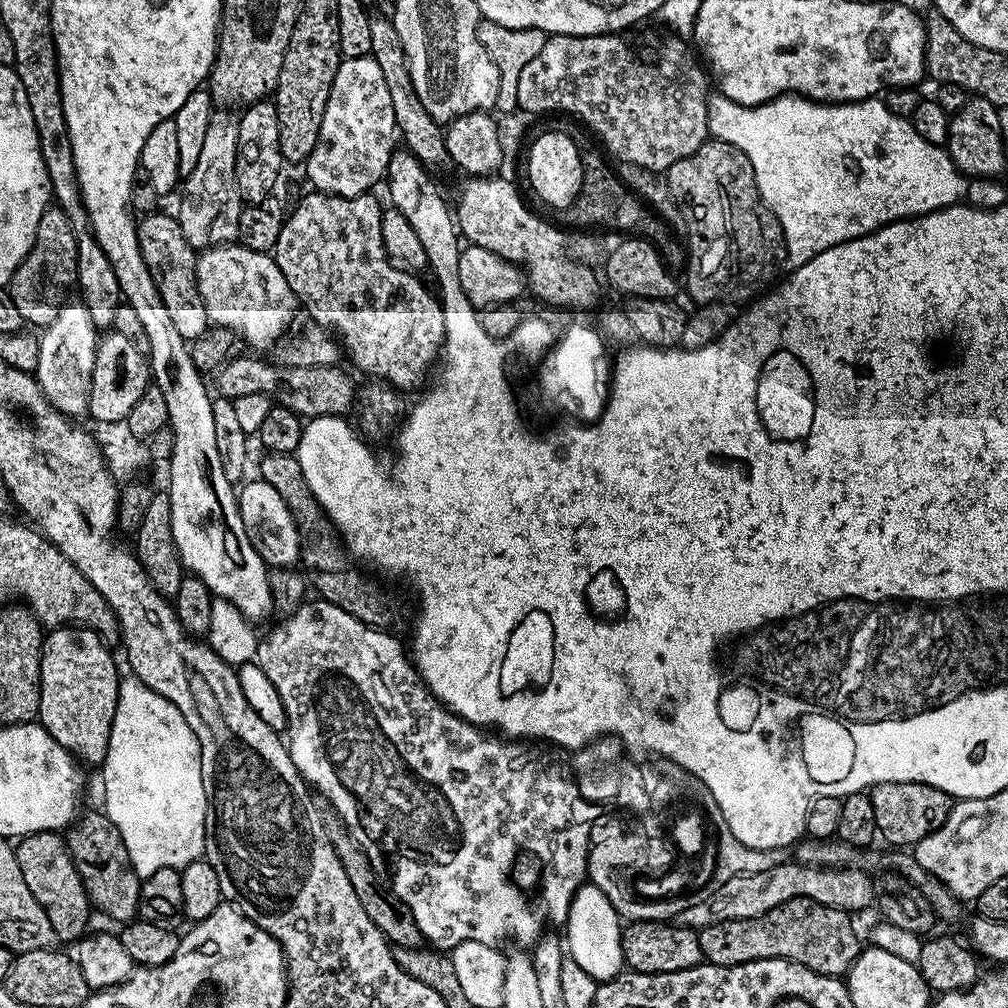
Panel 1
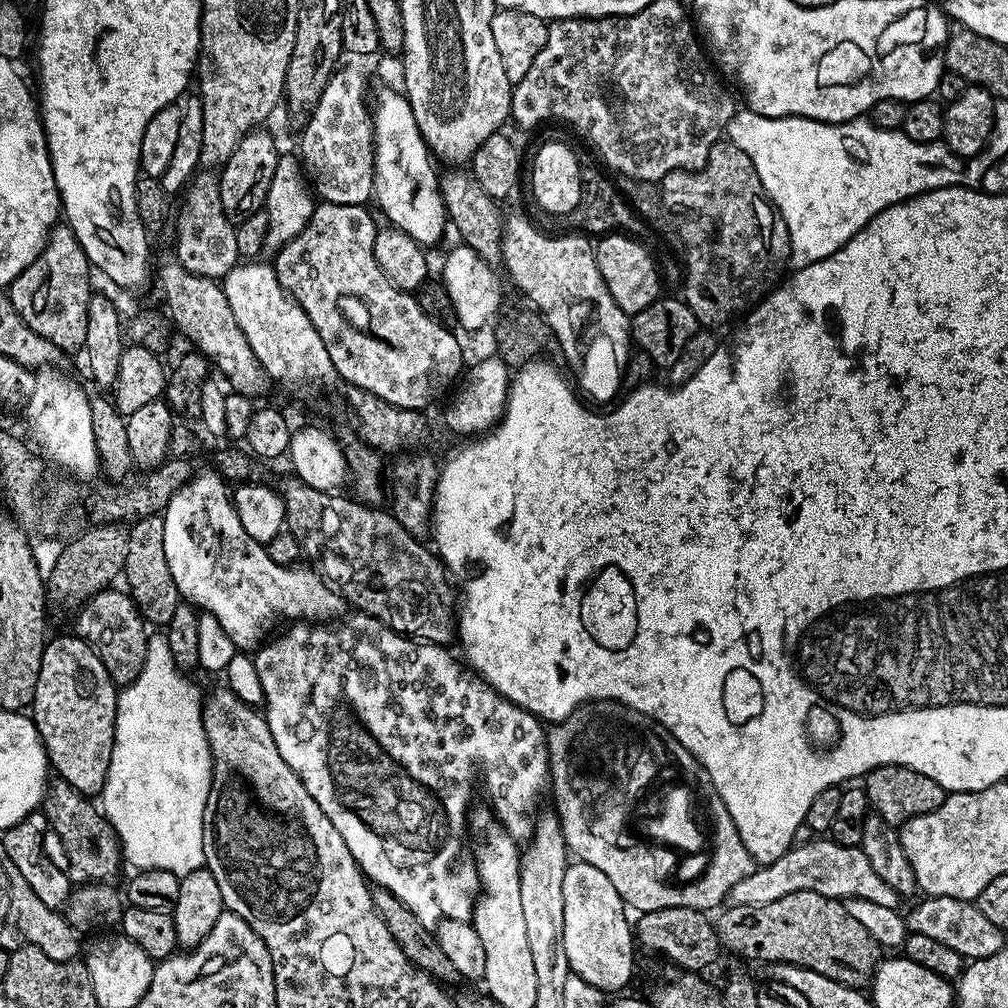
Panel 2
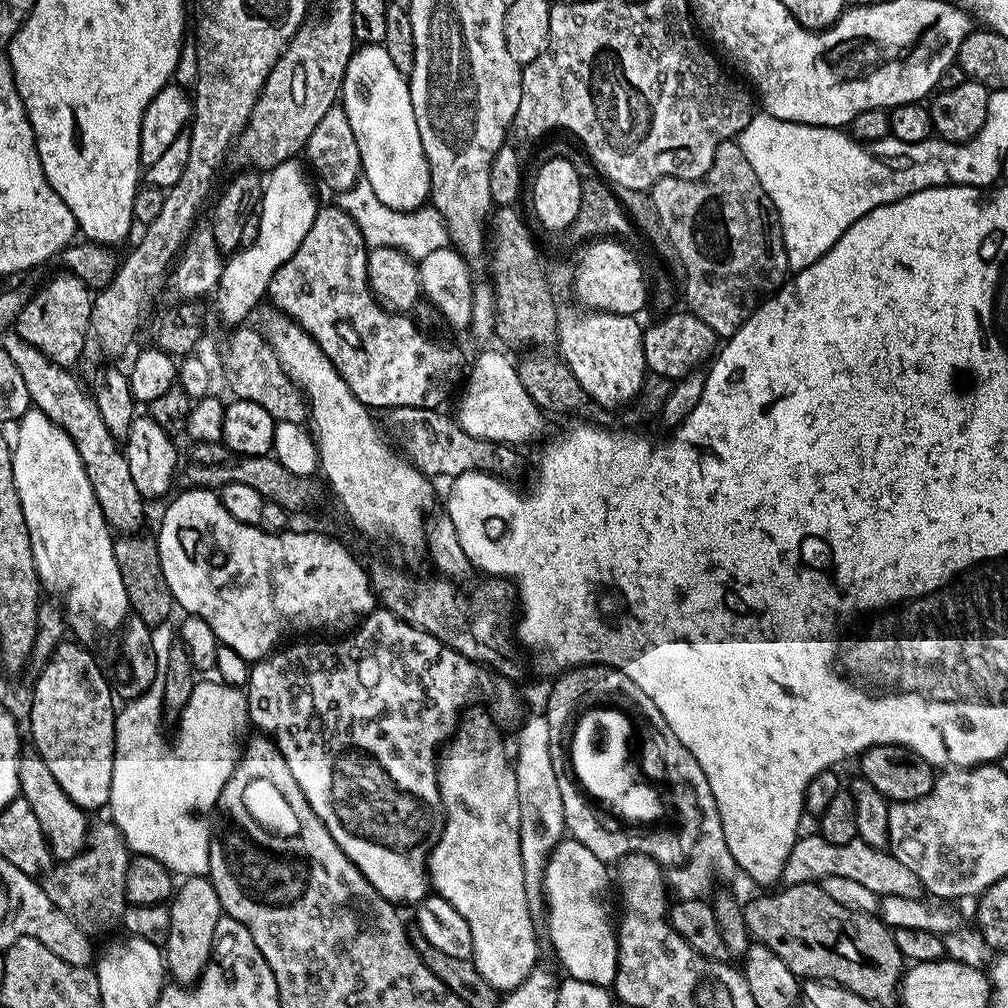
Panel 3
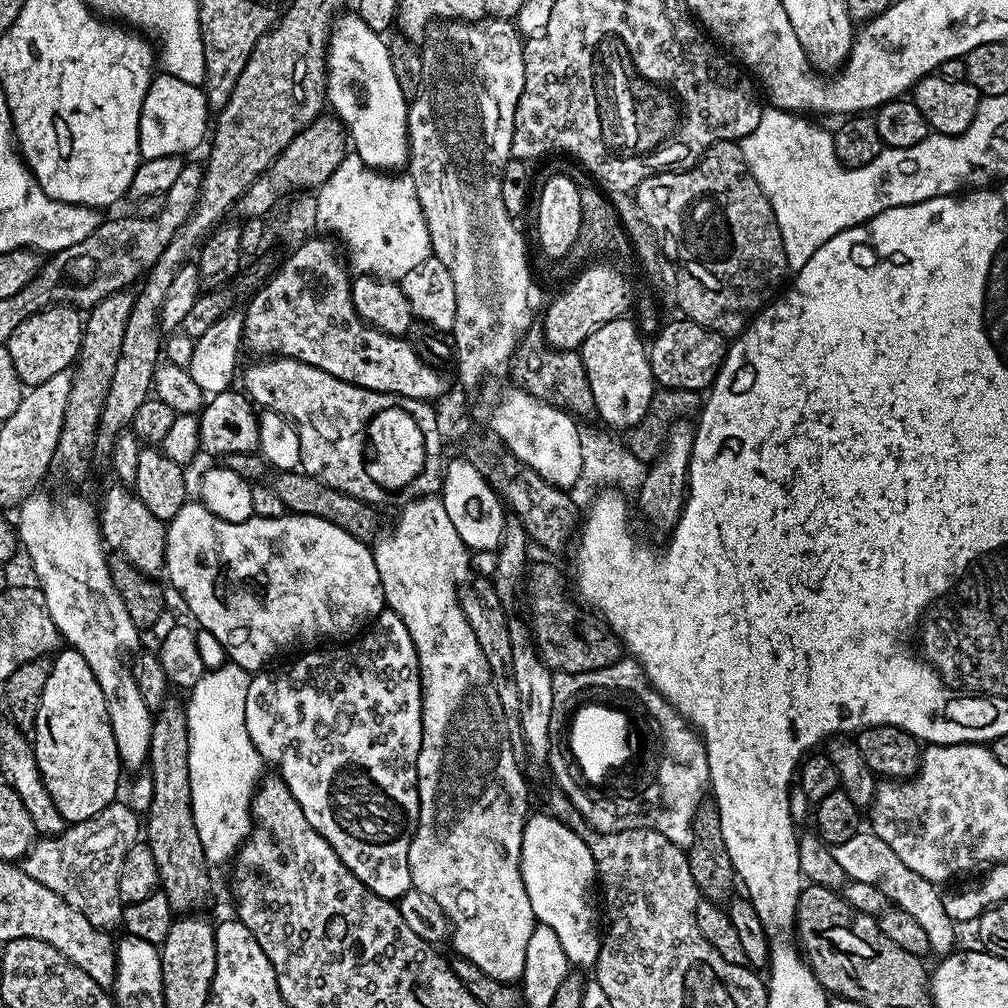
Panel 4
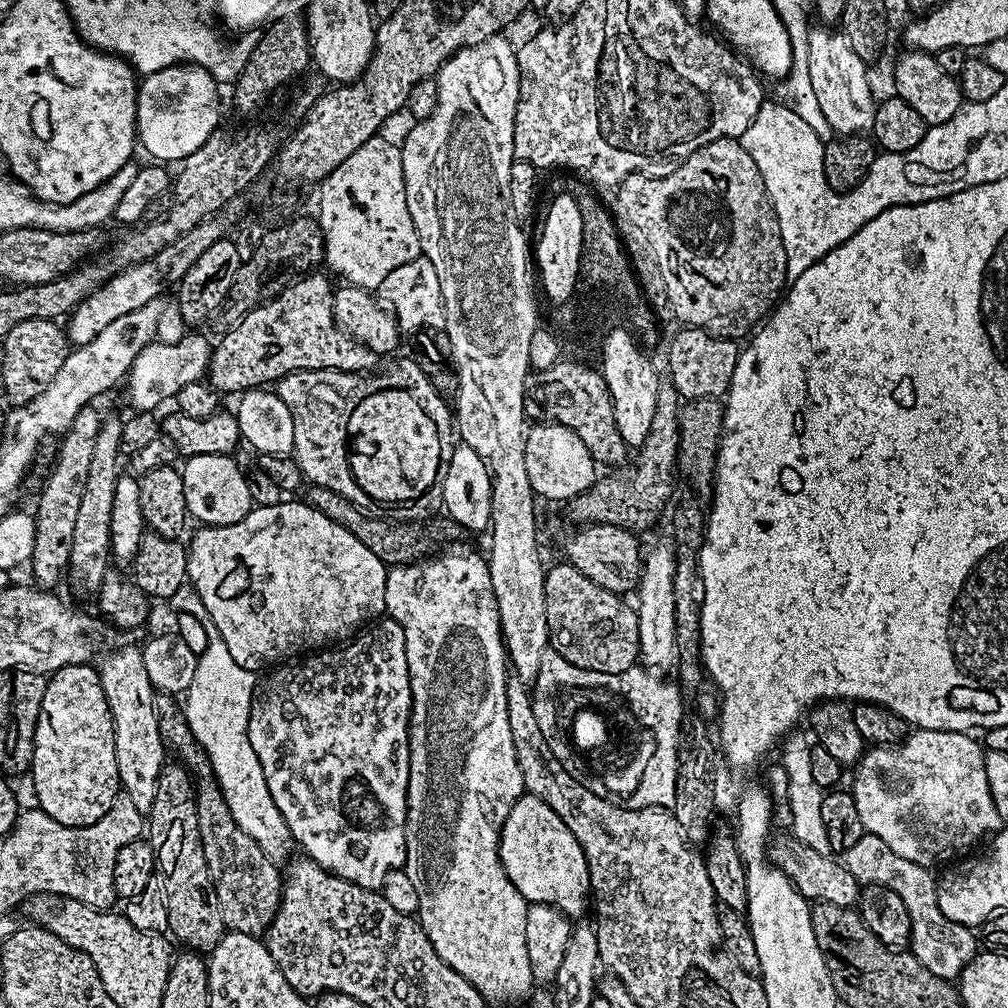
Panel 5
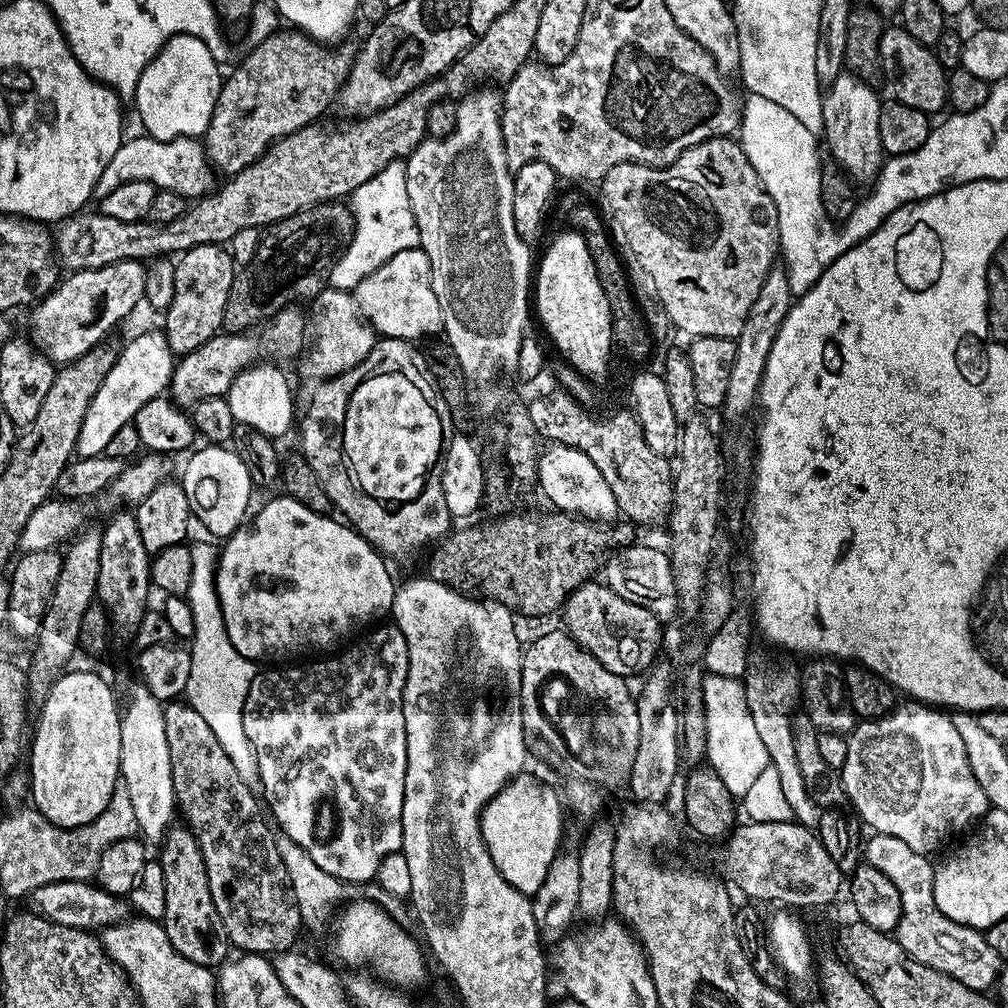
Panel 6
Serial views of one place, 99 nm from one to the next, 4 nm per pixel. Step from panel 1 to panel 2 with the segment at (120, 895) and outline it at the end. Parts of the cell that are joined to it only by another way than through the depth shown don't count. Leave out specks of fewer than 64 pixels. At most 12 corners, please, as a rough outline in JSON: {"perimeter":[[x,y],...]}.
{"perimeter":[[59,778],[42,811],[76,886],[115,881],[120,839],[103,811]]}

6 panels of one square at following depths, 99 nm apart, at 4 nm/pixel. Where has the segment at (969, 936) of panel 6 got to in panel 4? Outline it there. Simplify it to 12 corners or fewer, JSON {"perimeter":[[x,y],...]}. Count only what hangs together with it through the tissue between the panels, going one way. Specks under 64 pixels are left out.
{"perimeter":[[862,830],[834,853],[926,930],[933,953],[957,947],[941,889]]}

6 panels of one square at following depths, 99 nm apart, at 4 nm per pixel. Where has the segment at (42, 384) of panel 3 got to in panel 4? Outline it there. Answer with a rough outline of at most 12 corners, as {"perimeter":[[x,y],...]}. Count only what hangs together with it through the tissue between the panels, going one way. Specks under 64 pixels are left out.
{"perimeter":[[124,486],[98,504],[101,537],[144,576],[165,571],[165,521]]}

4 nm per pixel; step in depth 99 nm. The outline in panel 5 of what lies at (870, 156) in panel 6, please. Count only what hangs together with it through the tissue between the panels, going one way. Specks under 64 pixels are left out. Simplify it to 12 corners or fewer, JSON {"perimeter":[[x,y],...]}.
{"perimeter":[[843,31],[808,33],[808,73],[825,125],[871,133],[869,65]]}

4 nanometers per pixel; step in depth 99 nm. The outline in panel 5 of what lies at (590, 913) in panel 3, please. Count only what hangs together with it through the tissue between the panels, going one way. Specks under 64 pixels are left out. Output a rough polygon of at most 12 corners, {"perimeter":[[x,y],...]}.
{"perimeter":[[525,794],[500,861],[529,904],[569,918],[590,904],[586,854],[566,822]]}

